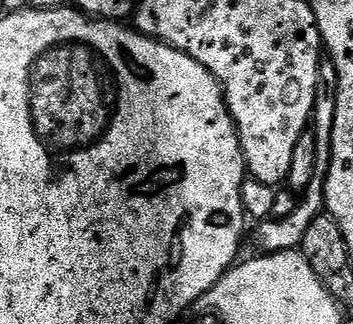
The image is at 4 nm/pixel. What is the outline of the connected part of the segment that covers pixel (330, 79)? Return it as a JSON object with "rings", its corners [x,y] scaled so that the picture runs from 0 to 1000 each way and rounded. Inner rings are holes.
{"rings":[[[912,185],[907,231],[898,250],[892,318],[887,321],[887,358],[881,392],[887,426],[895,429],[895,525],[887,534],[881,565],[858,590],[841,639],[802,676],[765,673],[731,691],[728,731],[748,769],[748,778],[805,781],[827,778],[850,765],[856,738],[867,731],[890,676],[912,667],[921,645],[921,559],[935,522],[938,491],[938,404],[946,398],[949,318],[955,315],[955,222],[943,188]]]}

